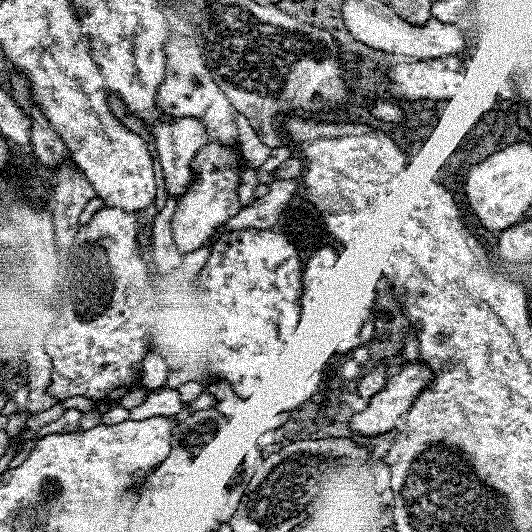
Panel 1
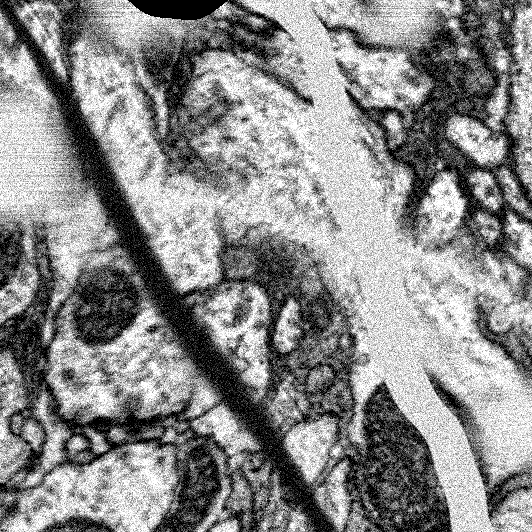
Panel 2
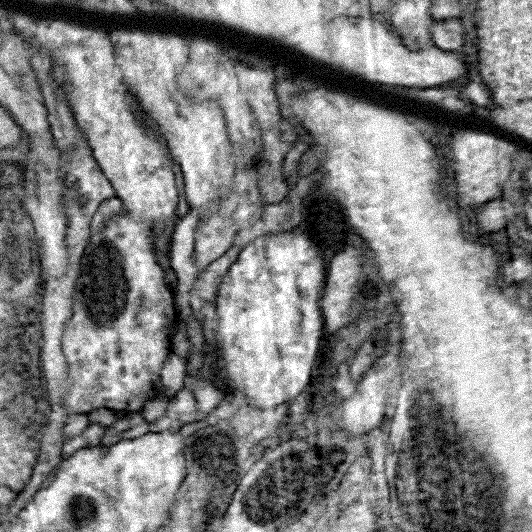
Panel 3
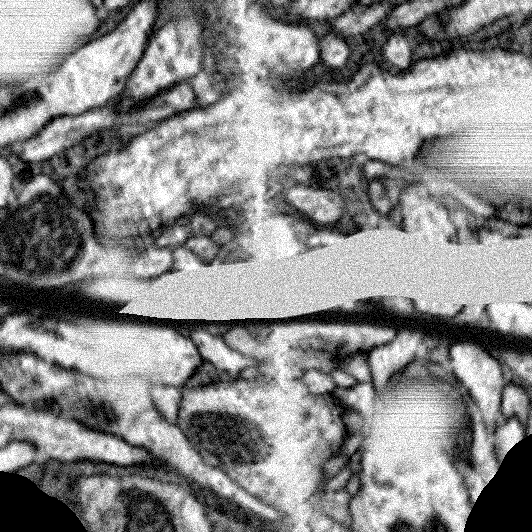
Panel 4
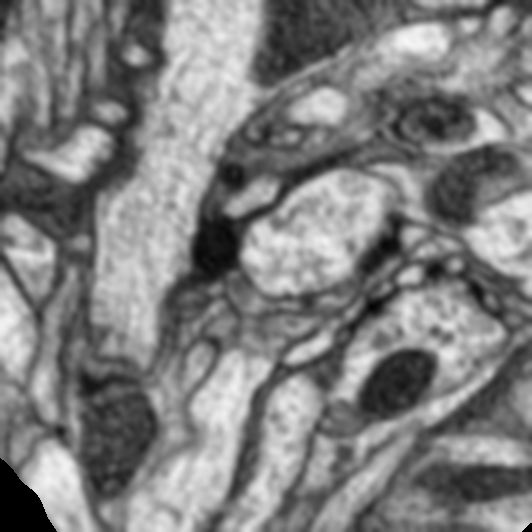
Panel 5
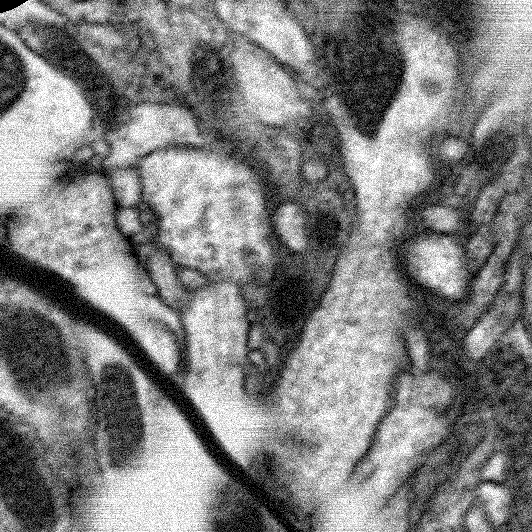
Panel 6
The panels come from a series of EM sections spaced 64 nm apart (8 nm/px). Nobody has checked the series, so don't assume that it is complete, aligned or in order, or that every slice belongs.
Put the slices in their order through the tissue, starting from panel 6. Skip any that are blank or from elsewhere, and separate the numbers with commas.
6, 2, 4, 5, 3, 1

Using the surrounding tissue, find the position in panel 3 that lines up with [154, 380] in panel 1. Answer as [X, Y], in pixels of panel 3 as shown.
[172, 387]

